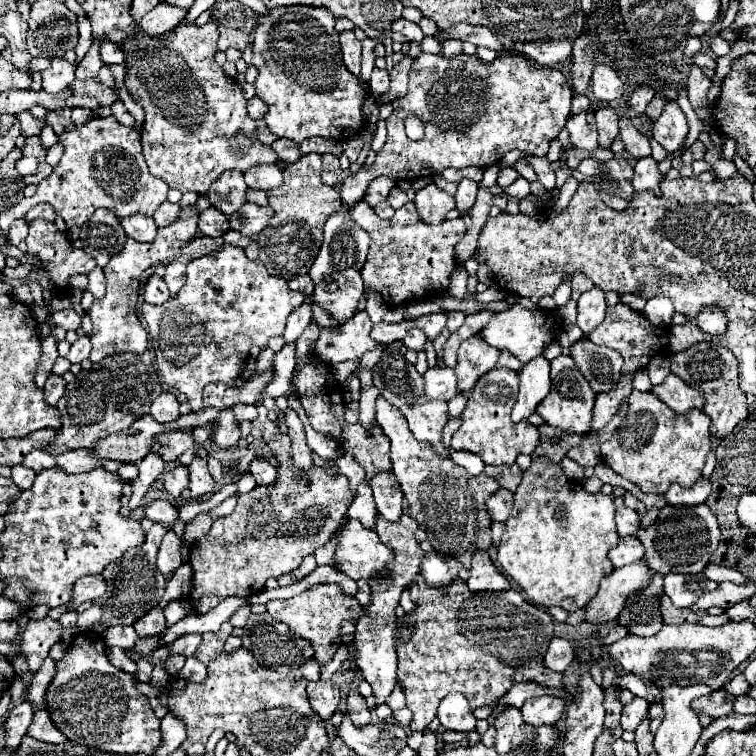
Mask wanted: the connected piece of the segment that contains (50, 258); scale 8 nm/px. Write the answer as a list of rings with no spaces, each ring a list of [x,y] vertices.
[[[33,220],[29,224],[27,248],[29,252],[39,254],[41,266],[51,274],[59,292],[69,290],[69,276],[89,274],[97,266],[93,256],[81,248],[73,248],[67,236],[55,230],[53,222]]]

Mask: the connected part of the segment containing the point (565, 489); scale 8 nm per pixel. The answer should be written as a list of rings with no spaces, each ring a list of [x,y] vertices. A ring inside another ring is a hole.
[[[533,458],[531,468],[523,472],[523,480],[513,494],[513,500],[511,516],[505,522],[507,530],[497,546],[501,568],[521,586],[535,606],[561,606],[569,614],[585,608],[597,594],[601,578],[613,572],[613,564],[607,558],[607,552],[619,542],[613,518],[613,498],[603,492],[589,494],[579,480],[567,478],[559,464],[551,464],[547,458]]]

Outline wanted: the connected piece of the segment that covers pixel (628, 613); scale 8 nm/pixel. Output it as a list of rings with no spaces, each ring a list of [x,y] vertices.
[[[653,574],[649,586],[645,586],[639,592],[629,594],[629,602],[625,604],[625,610],[621,610],[617,624],[627,626],[629,634],[635,636],[653,636],[661,630],[663,618],[661,618],[661,574]]]

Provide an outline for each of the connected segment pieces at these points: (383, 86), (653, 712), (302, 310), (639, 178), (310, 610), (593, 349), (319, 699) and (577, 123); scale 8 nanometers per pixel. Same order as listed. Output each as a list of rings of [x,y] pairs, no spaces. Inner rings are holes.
[[[375,68],[373,74],[371,74],[371,80],[369,80],[369,86],[371,86],[373,96],[385,94],[389,90],[389,72]]]
[[[655,702],[651,708],[649,708],[649,718],[651,718],[651,732],[655,734],[661,720],[663,720],[663,706],[659,702]]]
[[[307,296],[305,302],[291,312],[291,316],[287,318],[287,328],[285,328],[285,342],[291,342],[291,340],[297,340],[299,334],[313,322],[313,312],[311,312],[311,302],[313,298]]]
[[[651,156],[637,160],[635,178],[633,178],[633,188],[635,190],[655,190],[661,180],[663,180],[663,176],[657,168],[657,162]]]
[[[319,584],[319,586],[313,586],[309,590],[305,590],[303,594],[291,598],[291,600],[271,600],[267,602],[267,612],[287,624],[297,636],[305,638],[305,640],[311,640],[313,642],[313,648],[315,648],[315,660],[319,664],[327,664],[333,654],[337,652],[337,646],[341,644],[341,632],[339,632],[339,626],[343,620],[357,620],[359,614],[361,614],[361,604],[345,594],[341,590],[341,586],[337,584]]]
[[[583,338],[571,346],[571,358],[575,358],[579,372],[587,378],[595,392],[609,392],[617,386],[623,366],[619,352]]]
[[[317,680],[317,682],[309,682],[307,684],[307,696],[309,696],[309,702],[313,706],[313,710],[323,718],[323,720],[329,720],[337,706],[339,706],[339,700],[341,700],[341,694],[339,694],[339,688],[333,680]]]
[[[581,110],[569,116],[567,130],[571,136],[571,144],[575,148],[583,148],[583,150],[597,148],[597,124],[593,110]]]

